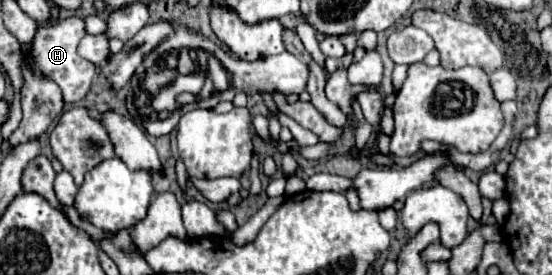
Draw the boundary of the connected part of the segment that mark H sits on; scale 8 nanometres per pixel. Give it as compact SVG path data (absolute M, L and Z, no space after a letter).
M68 17L52 27L38 29L32 43L36 45L36 69L40 69L40 73L58 83L58 87L62 89L64 103L78 103L80 99L84 99L92 85L92 79L98 75L98 67L78 55L78 43L84 35L84 21L80 17Z

